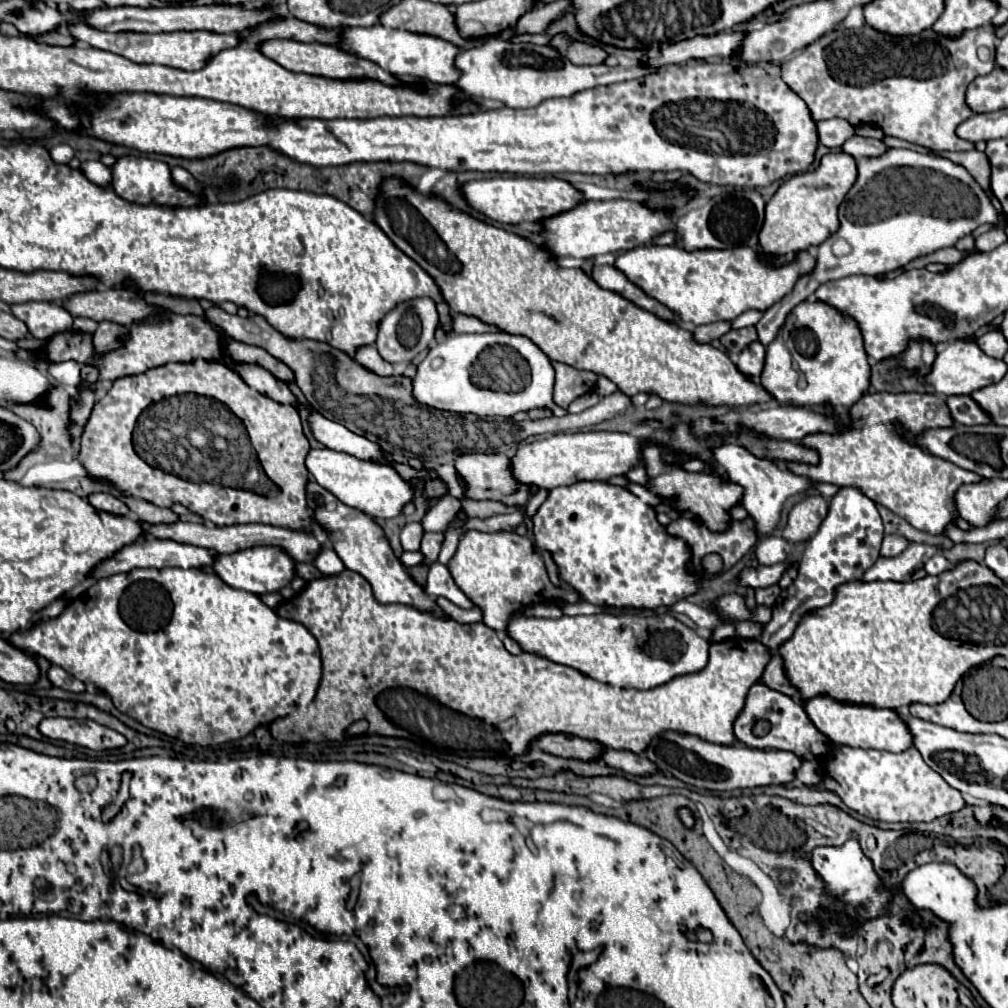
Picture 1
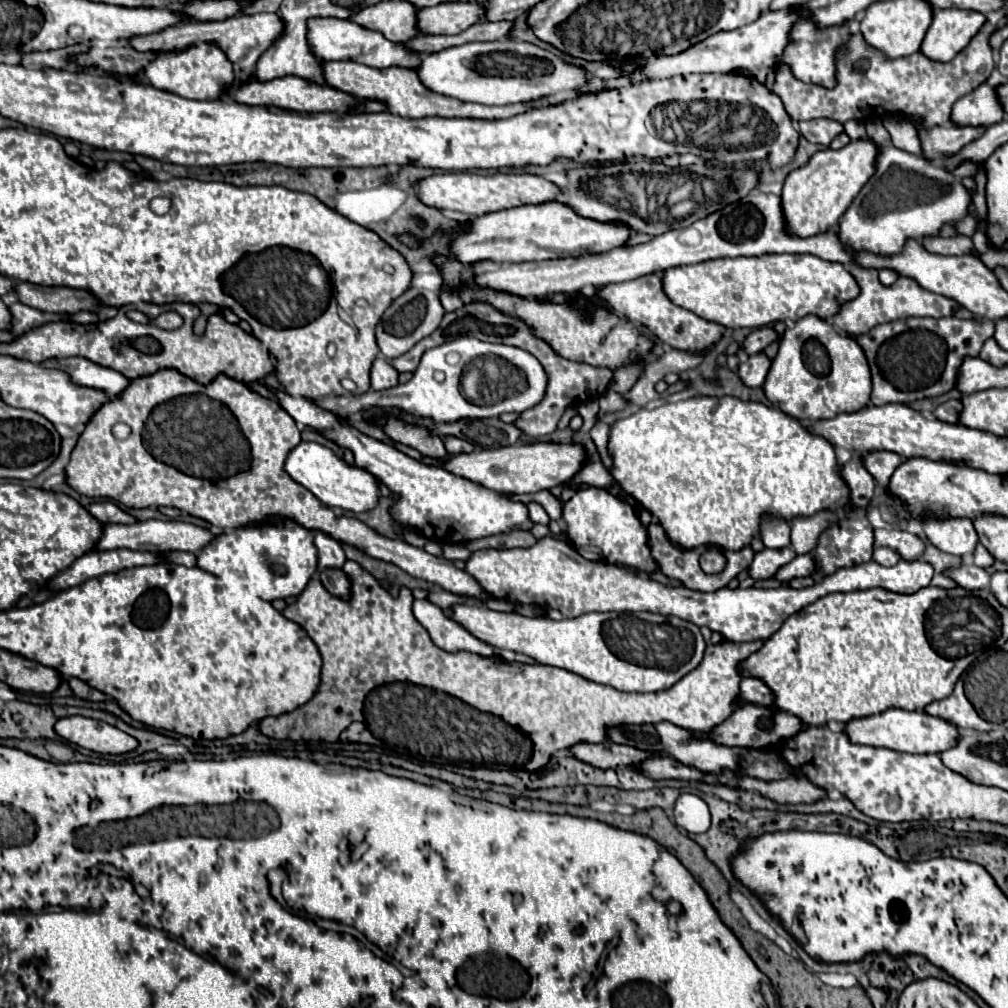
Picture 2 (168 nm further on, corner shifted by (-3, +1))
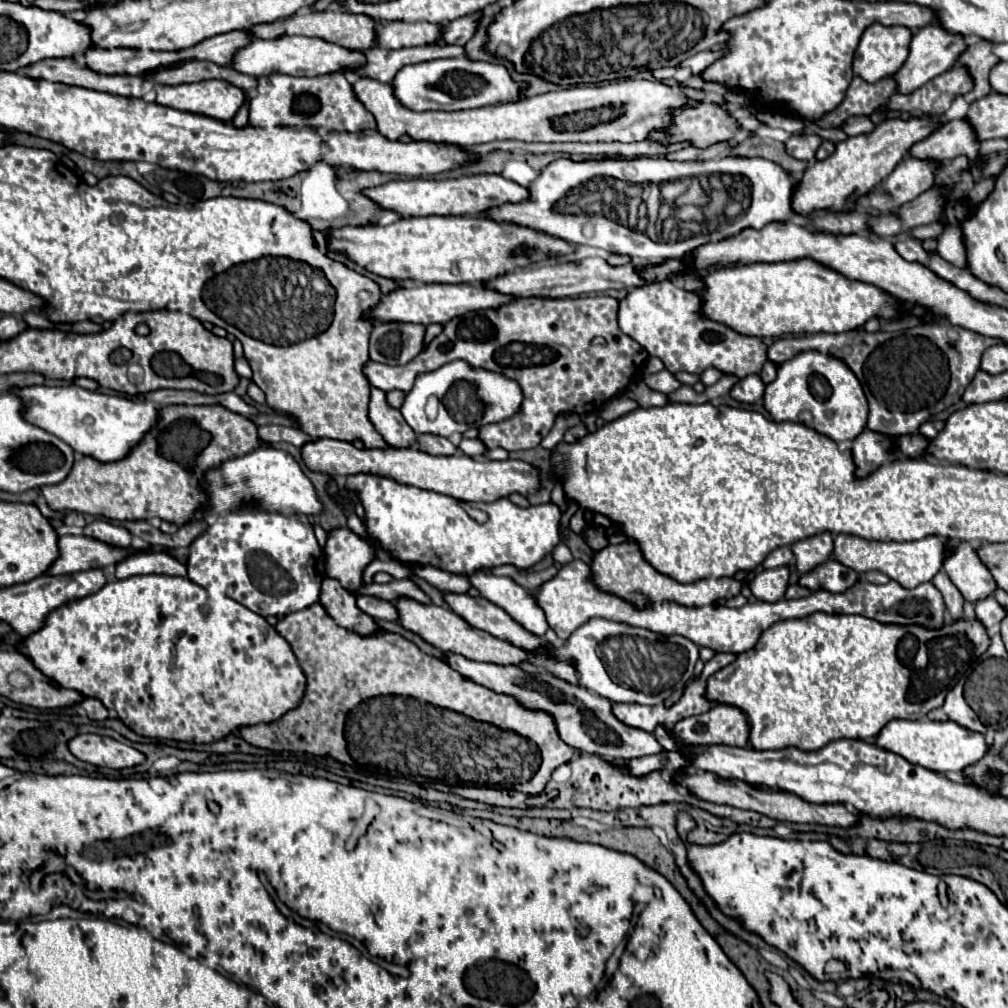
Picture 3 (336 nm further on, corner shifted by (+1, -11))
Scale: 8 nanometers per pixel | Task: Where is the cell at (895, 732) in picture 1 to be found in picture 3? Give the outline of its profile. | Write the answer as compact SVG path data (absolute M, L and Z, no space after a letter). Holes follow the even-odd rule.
M890 720L880 734L876 736L876 744L888 752L894 752L902 758L906 758L910 764L918 764L922 768L934 770L934 772L962 772L966 766L980 760L988 744L984 742L984 736L978 732L970 732L956 722L912 722L912 720Z

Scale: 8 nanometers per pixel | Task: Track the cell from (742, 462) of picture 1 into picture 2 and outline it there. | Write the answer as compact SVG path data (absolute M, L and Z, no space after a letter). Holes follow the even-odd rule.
M764 518L760 534L766 548L778 550L790 546L790 524L782 518Z

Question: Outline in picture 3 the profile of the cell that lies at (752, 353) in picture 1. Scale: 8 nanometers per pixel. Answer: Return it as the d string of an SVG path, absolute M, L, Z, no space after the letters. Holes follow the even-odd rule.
M750 374L746 378L742 378L732 390L730 390L730 396L738 402L744 402L744 404L752 404L752 402L758 402L762 396L764 396L764 382L758 374Z

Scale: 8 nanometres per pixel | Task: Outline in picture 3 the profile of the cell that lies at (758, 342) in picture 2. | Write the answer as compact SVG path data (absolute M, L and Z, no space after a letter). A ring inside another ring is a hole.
M938 322L900 332L854 330L842 334L814 334L806 338L780 338L768 346L768 360L782 364L802 350L818 350L842 358L866 390L870 404L868 428L880 434L910 434L916 432L922 422L962 398L966 386L980 368L984 350L1000 342L1002 340L998 338L988 338L960 326Z

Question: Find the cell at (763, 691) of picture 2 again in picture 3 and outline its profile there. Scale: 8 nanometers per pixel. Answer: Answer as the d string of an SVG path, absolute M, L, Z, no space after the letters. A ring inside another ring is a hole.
M718 704L700 716L684 718L668 730L666 726L658 726L654 730L654 736L658 738L658 742L662 742L664 750L674 750L674 746L712 746L712 744L744 746L748 742L748 734L750 734L750 722L746 712L730 704Z

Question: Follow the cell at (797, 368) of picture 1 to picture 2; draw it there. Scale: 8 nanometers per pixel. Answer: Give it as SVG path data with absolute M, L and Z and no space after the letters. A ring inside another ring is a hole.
M806 316L784 330L780 350L772 360L764 382L764 392L772 406L792 418L810 422L862 410L862 406L870 402L870 388L870 368L862 348L856 340L838 334L830 324L816 316Z

